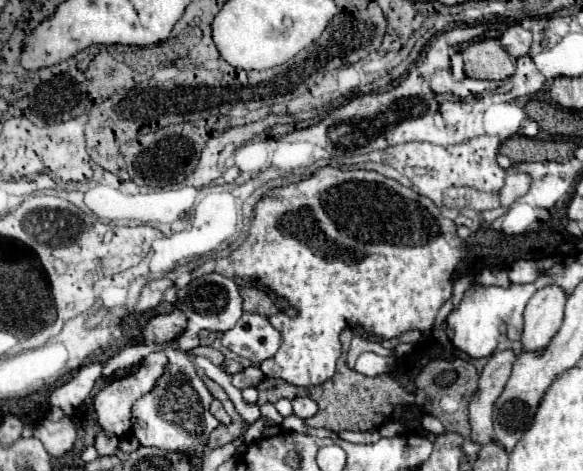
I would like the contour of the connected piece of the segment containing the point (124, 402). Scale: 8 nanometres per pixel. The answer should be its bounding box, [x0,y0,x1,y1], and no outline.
[94,351,168,437]

